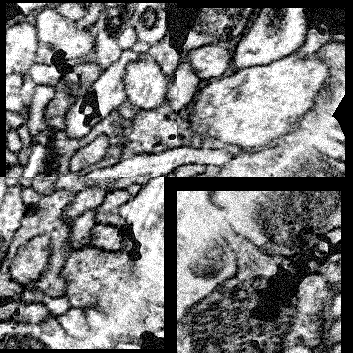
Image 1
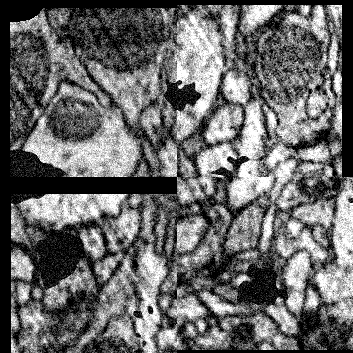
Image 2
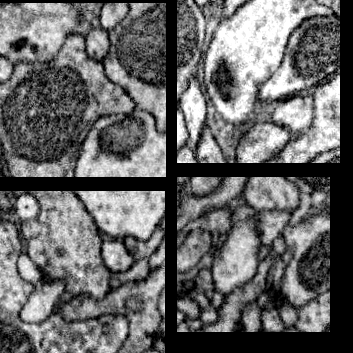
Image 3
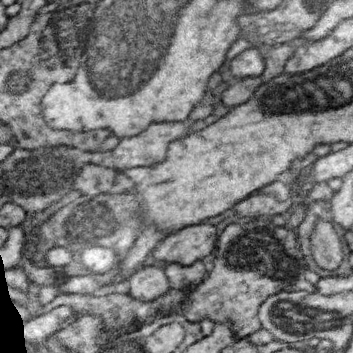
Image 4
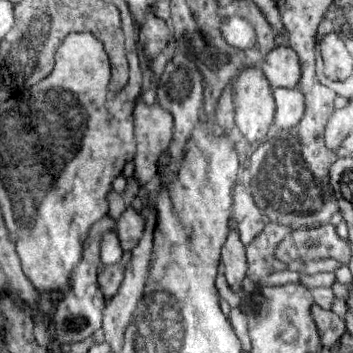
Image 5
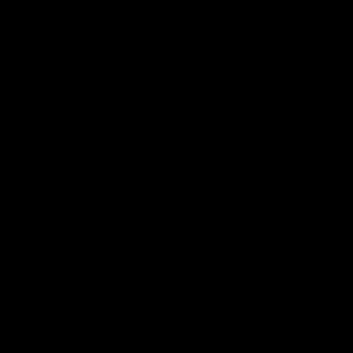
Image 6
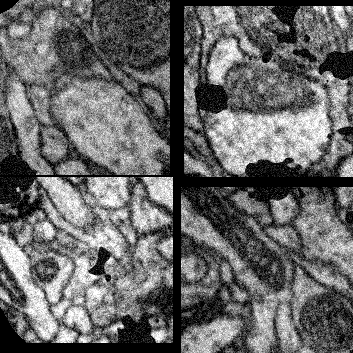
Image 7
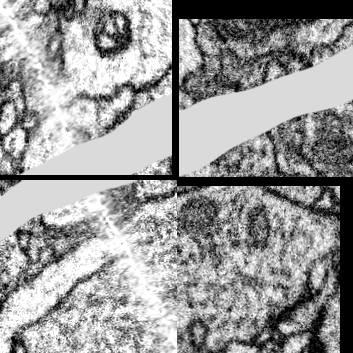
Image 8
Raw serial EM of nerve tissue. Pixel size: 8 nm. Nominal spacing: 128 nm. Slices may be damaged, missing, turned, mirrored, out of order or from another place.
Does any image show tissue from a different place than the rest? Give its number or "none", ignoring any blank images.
8

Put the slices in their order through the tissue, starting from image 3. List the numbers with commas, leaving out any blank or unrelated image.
3, 1, 2, 7, 4, 5

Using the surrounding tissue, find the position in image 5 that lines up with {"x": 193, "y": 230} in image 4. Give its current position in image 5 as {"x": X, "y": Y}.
{"x": 243, "y": 129}

